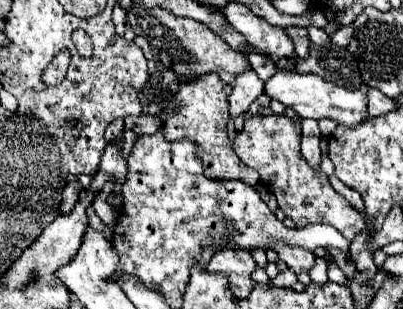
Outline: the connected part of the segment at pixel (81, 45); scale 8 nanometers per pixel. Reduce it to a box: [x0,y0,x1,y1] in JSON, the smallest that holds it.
[72,30,92,58]

